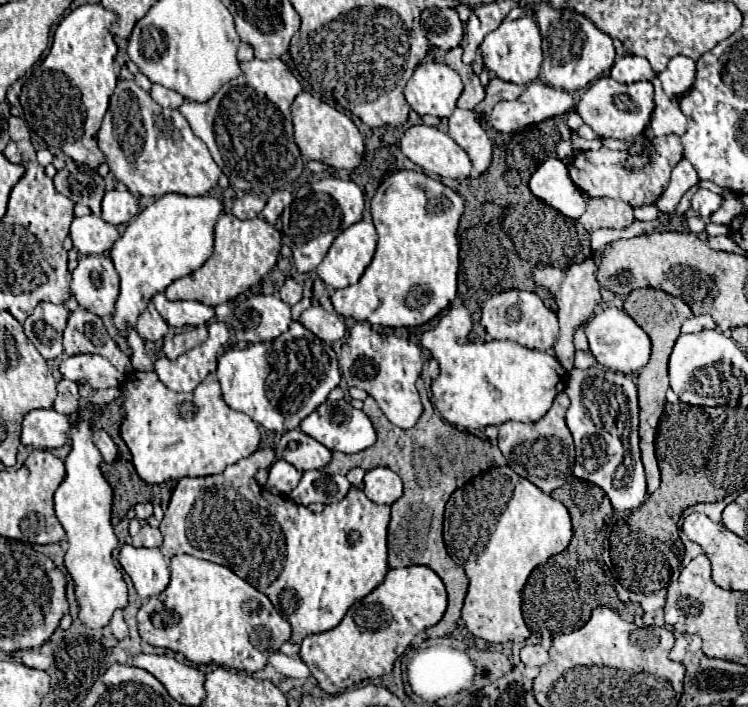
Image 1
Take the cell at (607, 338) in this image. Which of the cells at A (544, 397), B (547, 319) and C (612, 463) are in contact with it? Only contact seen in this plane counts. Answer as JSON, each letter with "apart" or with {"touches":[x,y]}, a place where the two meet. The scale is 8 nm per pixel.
{"A":"apart","B":"apart","C":{"touches":[611,369]}}

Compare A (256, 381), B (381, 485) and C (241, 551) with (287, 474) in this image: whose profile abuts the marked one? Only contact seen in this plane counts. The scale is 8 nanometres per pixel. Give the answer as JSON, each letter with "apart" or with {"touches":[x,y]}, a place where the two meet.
{"A":"apart","B":"apart","C":{"touches":[273,493]}}

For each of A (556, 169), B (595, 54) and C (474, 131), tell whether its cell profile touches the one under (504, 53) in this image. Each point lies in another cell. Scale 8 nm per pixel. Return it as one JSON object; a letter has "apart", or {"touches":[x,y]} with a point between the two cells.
{"A":"apart","B":{"touches":[541,42]},"C":"apart"}

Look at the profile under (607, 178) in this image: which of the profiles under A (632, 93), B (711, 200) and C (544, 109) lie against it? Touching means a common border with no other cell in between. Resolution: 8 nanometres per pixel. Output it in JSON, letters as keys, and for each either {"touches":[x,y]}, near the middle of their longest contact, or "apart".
{"A":{"touches":[641,167]},"B":"apart","C":"apart"}

